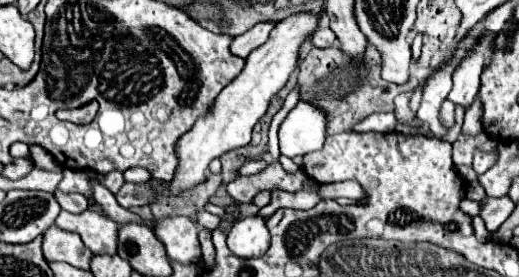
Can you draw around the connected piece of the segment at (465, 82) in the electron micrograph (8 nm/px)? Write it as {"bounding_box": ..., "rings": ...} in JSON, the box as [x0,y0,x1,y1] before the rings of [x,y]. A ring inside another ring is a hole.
{"bounding_box":[448,34,496,108],"rings":[[[482,34],[482,38],[474,42],[474,50],[470,50],[470,54],[466,54],[466,58],[462,58],[462,62],[456,66],[454,86],[448,94],[454,104],[468,108],[474,102],[480,88],[480,72],[490,58],[490,42],[494,40],[494,36],[496,34]]]}

